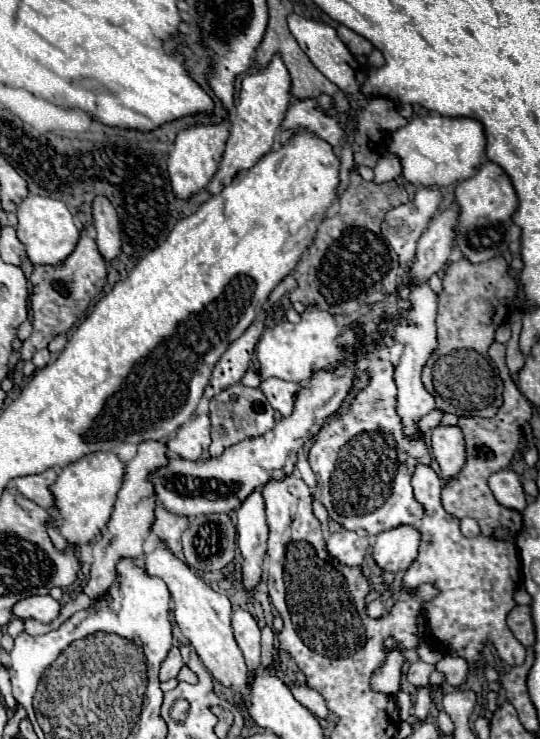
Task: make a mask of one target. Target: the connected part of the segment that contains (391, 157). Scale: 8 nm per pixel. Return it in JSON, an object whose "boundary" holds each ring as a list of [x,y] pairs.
{"boundary":[[[388,152],[382,156],[382,160],[378,162],[378,166],[374,168],[374,182],[382,184],[382,182],[388,182],[388,180],[394,180],[402,174],[402,164],[400,164],[400,158],[394,154],[394,152]]]}

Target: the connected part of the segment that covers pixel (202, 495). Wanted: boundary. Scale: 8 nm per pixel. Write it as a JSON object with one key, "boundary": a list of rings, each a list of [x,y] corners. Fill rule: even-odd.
{"boundary":[[[342,362],[330,370],[316,370],[308,386],[302,386],[296,392],[292,414],[276,420],[274,428],[268,430],[266,434],[242,440],[226,448],[222,456],[210,458],[208,462],[202,460],[190,462],[170,456],[168,466],[160,468],[158,472],[154,472],[154,476],[150,476],[150,480],[156,484],[154,488],[158,502],[164,504],[168,512],[180,516],[234,512],[252,492],[262,490],[270,480],[284,480],[292,474],[298,452],[310,438],[314,438],[320,432],[324,422],[340,410],[354,380],[356,380],[354,362]],[[338,368],[346,370],[342,374],[336,374]]]}

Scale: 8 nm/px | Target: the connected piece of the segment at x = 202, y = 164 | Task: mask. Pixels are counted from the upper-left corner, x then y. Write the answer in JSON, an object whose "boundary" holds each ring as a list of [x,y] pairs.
{"boundary":[[[228,122],[214,124],[214,126],[210,126],[210,124],[208,126],[194,126],[194,128],[182,130],[176,136],[174,150],[172,150],[170,158],[168,158],[170,184],[172,184],[172,190],[174,190],[176,198],[188,200],[196,192],[200,192],[202,188],[206,188],[210,184],[210,180],[216,174],[218,164],[222,160],[226,138],[228,138]]]}

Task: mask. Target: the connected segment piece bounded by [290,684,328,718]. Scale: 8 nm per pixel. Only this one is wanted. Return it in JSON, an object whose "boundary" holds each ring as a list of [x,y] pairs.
{"boundary":[[[292,684],[290,688],[292,688],[294,698],[296,698],[302,706],[306,706],[312,714],[316,714],[316,716],[320,716],[320,718],[326,718],[326,716],[328,716],[326,702],[322,700],[322,696],[320,696],[318,692],[306,688],[304,684]]]}

